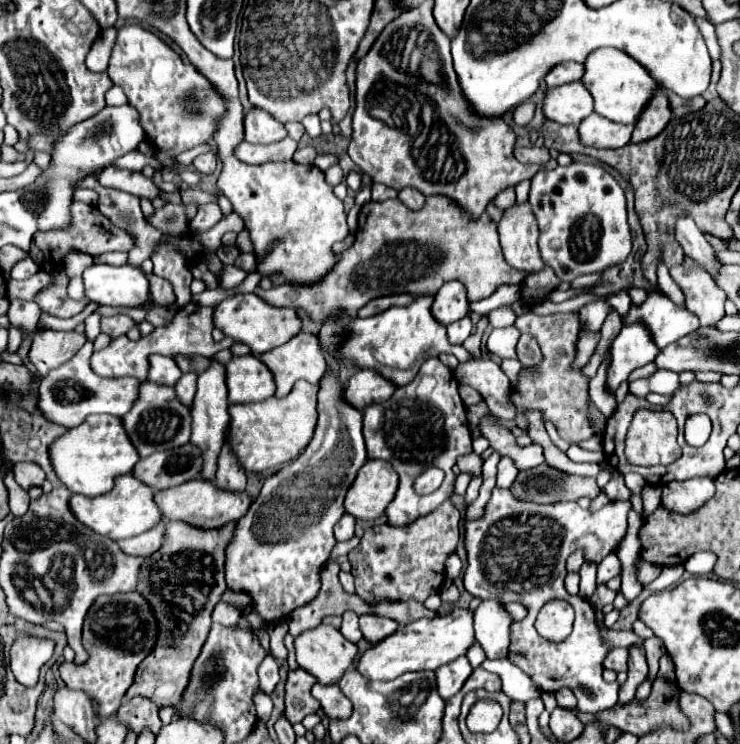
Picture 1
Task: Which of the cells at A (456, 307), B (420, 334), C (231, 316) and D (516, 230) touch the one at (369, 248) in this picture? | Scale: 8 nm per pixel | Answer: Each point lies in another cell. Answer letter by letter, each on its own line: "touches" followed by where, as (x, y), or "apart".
A: touches (460, 282)
B: touches (424, 293)
C: touches (273, 305)
D: touches (503, 254)

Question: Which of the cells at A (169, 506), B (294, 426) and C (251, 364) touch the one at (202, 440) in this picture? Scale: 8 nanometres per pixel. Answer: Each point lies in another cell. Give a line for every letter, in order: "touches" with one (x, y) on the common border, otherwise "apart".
A: touches (206, 479)
B: touches (229, 416)
C: touches (226, 384)

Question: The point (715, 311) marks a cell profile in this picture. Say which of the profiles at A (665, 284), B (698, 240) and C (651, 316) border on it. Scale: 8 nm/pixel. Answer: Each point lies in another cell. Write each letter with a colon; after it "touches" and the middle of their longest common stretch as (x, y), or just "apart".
A: touches (677, 285)
B: touches (706, 270)
C: touches (694, 314)

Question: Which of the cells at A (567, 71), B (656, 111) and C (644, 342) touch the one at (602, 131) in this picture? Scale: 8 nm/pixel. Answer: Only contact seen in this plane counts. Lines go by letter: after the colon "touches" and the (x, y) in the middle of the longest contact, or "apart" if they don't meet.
A: apart
B: touches (632, 132)
C: apart

